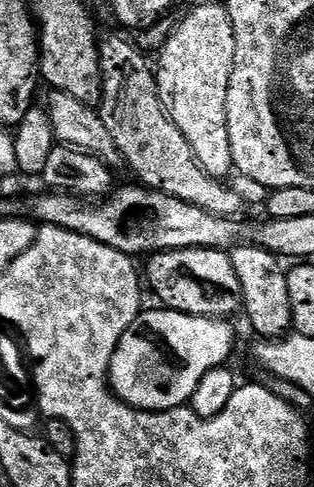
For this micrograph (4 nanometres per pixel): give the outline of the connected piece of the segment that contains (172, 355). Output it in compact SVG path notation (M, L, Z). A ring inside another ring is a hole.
M156 307L150 312L149 309L143 310L135 322L127 326L109 363L109 387L121 401L130 404L138 412L166 412L188 405L199 382L203 382L203 374L224 365L228 361L225 359L233 352L233 328L228 319L192 316L186 312L177 312L174 308Z

